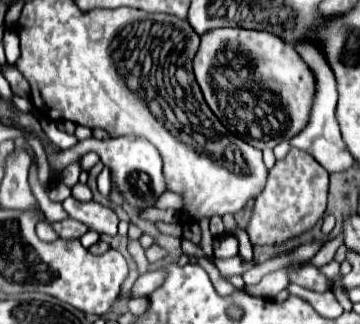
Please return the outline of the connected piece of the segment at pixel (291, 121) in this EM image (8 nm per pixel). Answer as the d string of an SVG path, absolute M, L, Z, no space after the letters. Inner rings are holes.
M226 28L226 30L214 30L212 34L202 36L200 50L194 58L194 74L202 88L202 94L212 108L212 112L218 116L218 120L238 138L248 142L250 146L258 150L274 148L282 140L290 140L304 128L304 122L308 122L308 106L312 104L312 74L308 74L308 66L304 66L304 60L296 54L294 46L282 40L276 34L270 32L258 32L258 30L240 30L240 28ZM240 46L240 74L232 76L230 86L236 86L236 80L240 78L240 88L220 88L216 84L216 68L220 68L220 60L226 56L228 50L238 52Z

